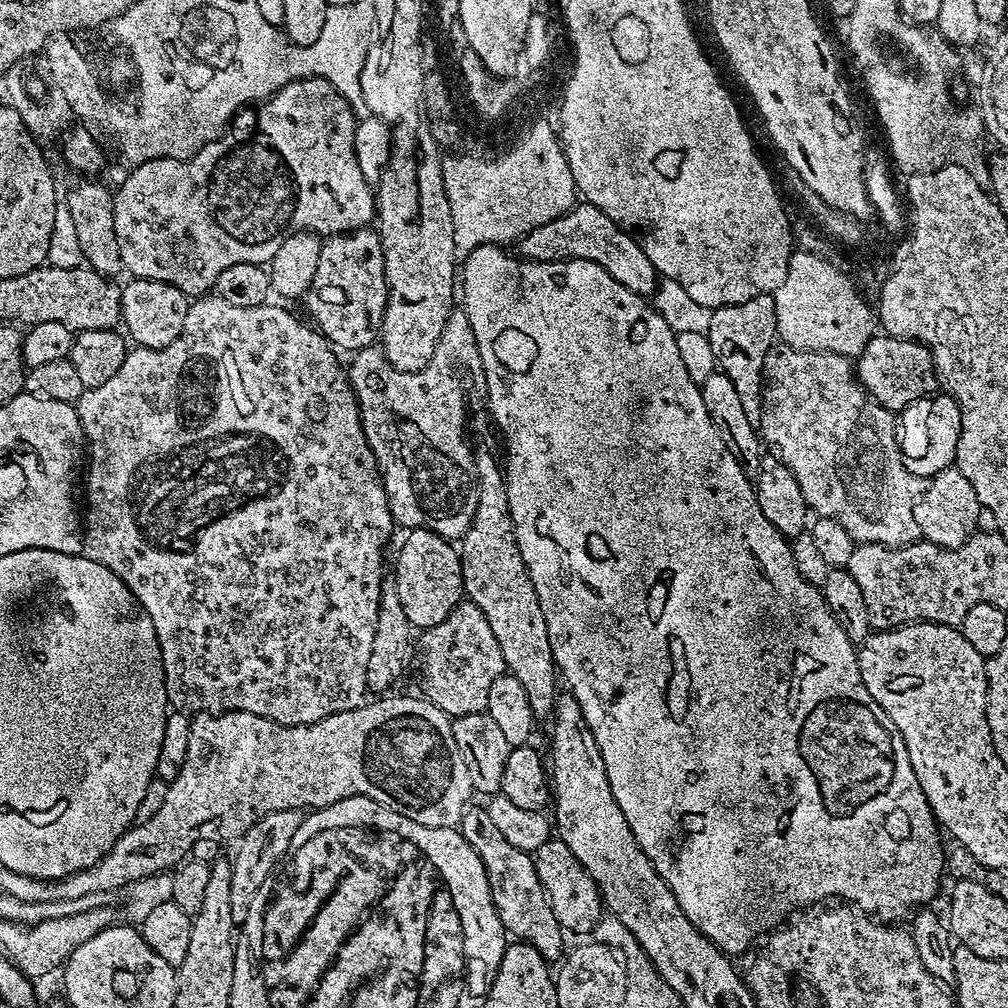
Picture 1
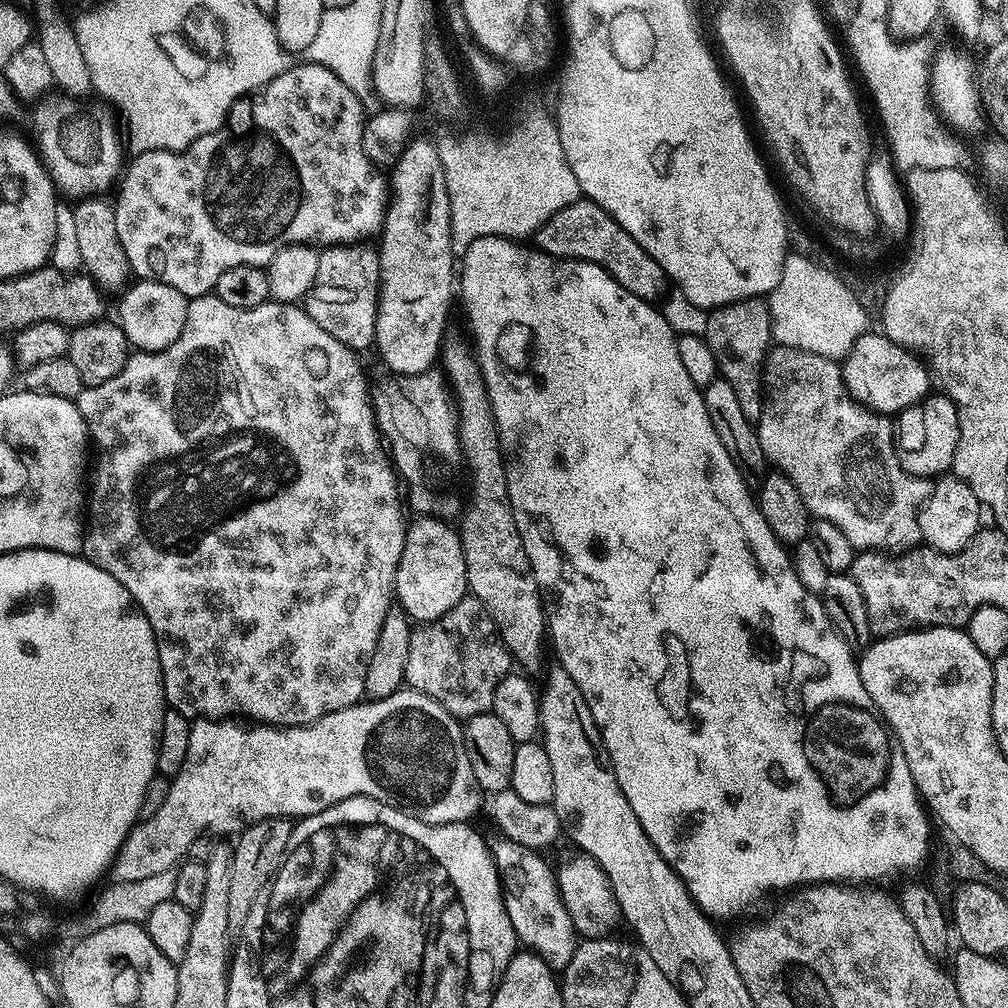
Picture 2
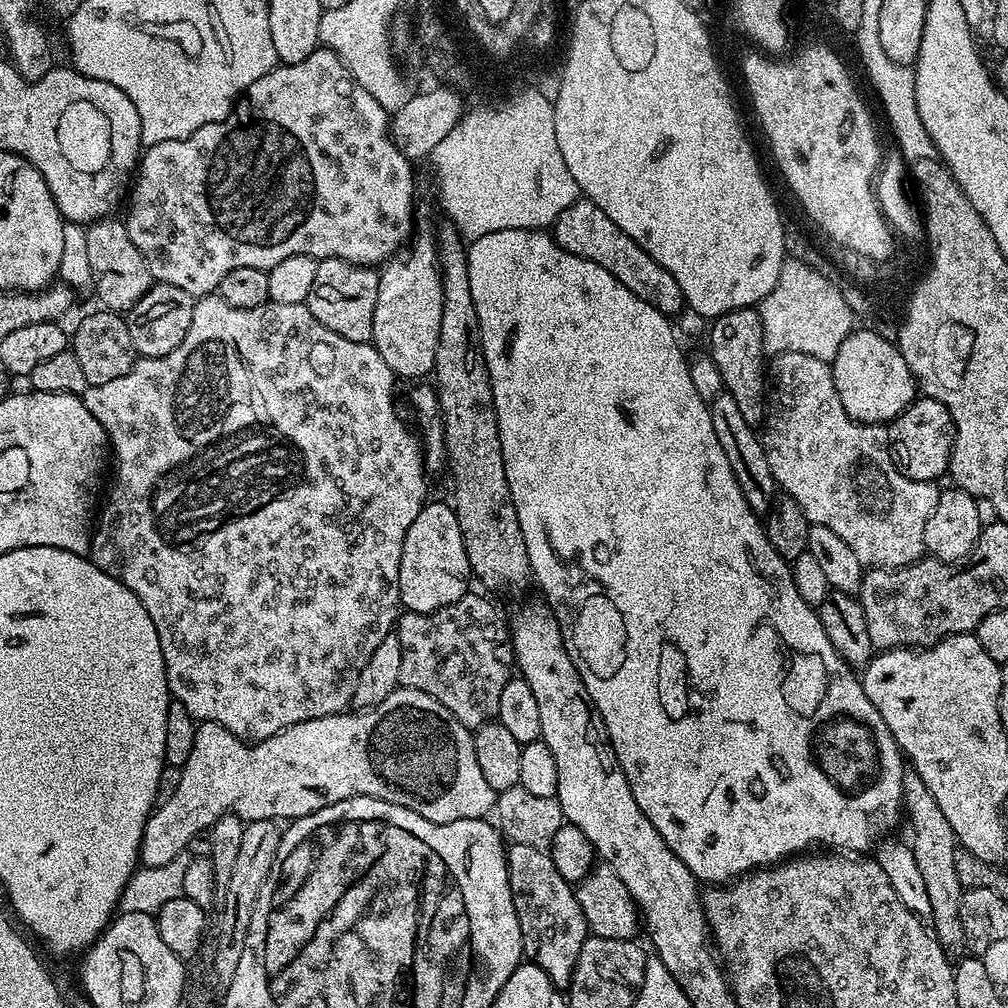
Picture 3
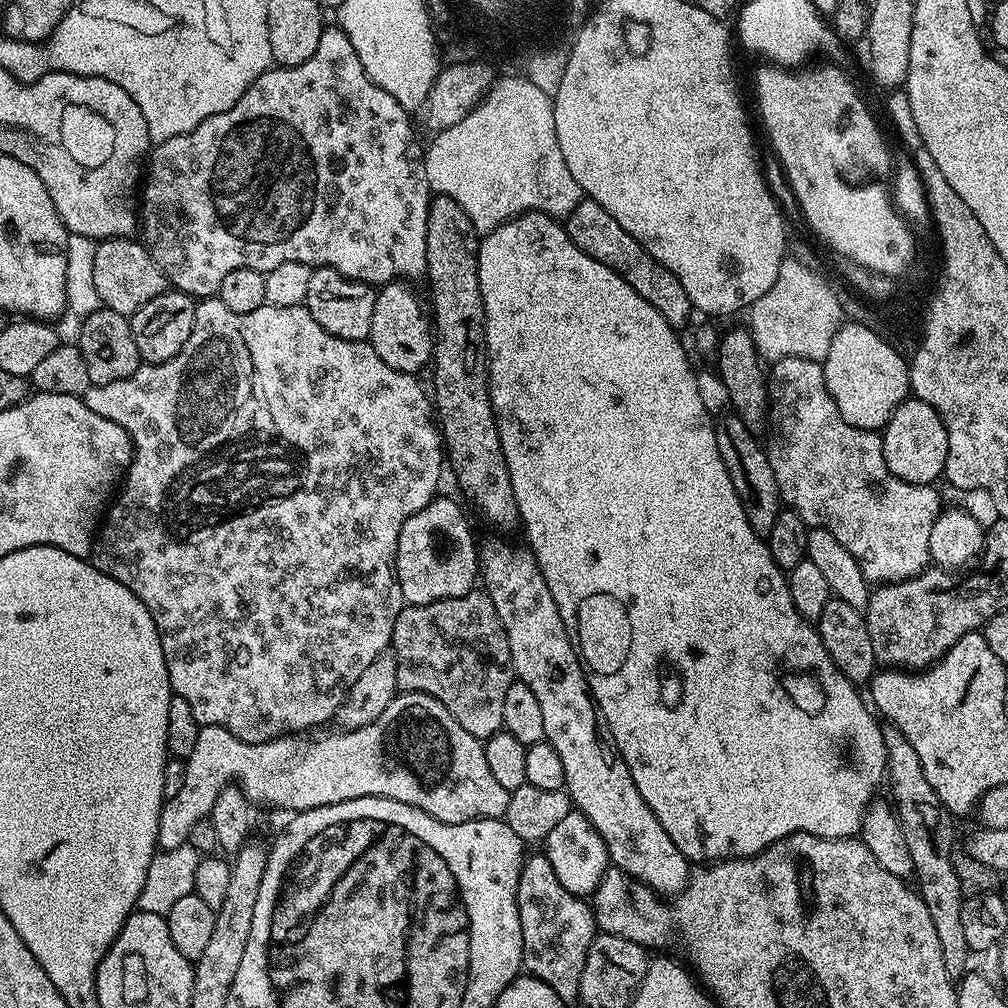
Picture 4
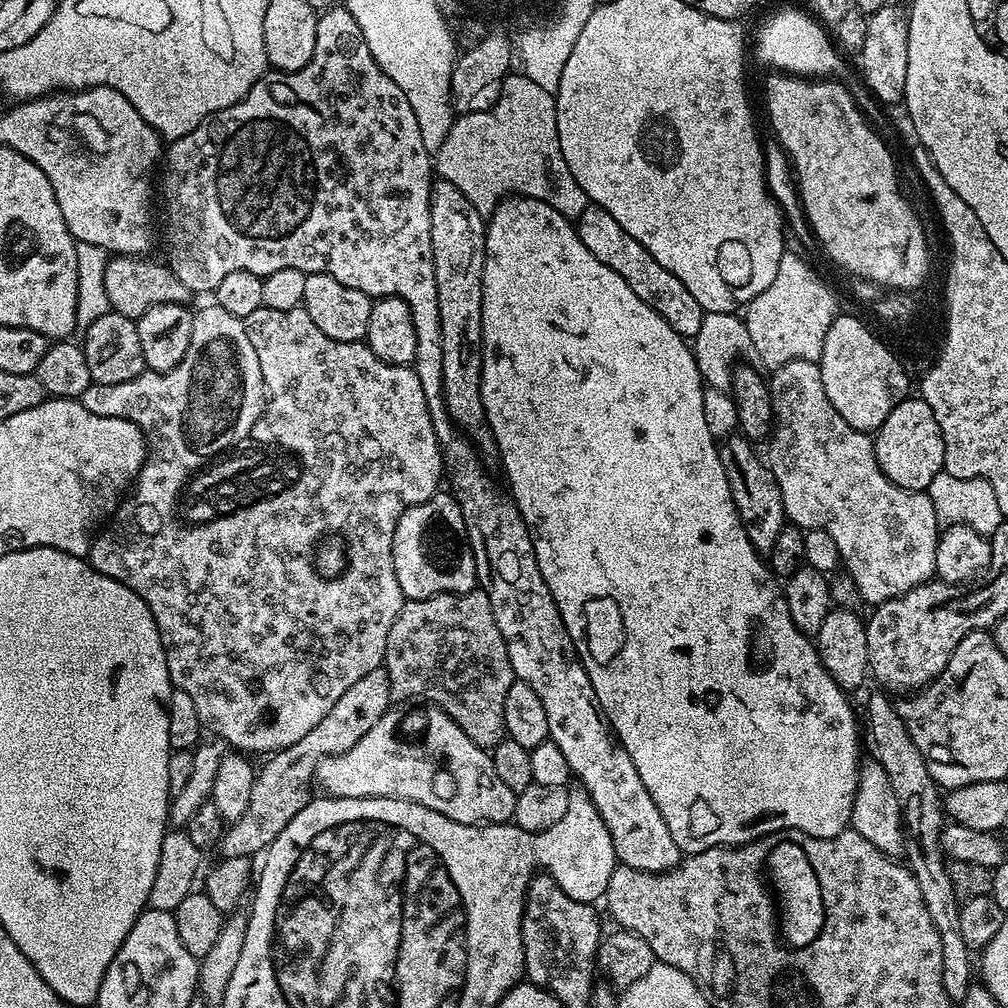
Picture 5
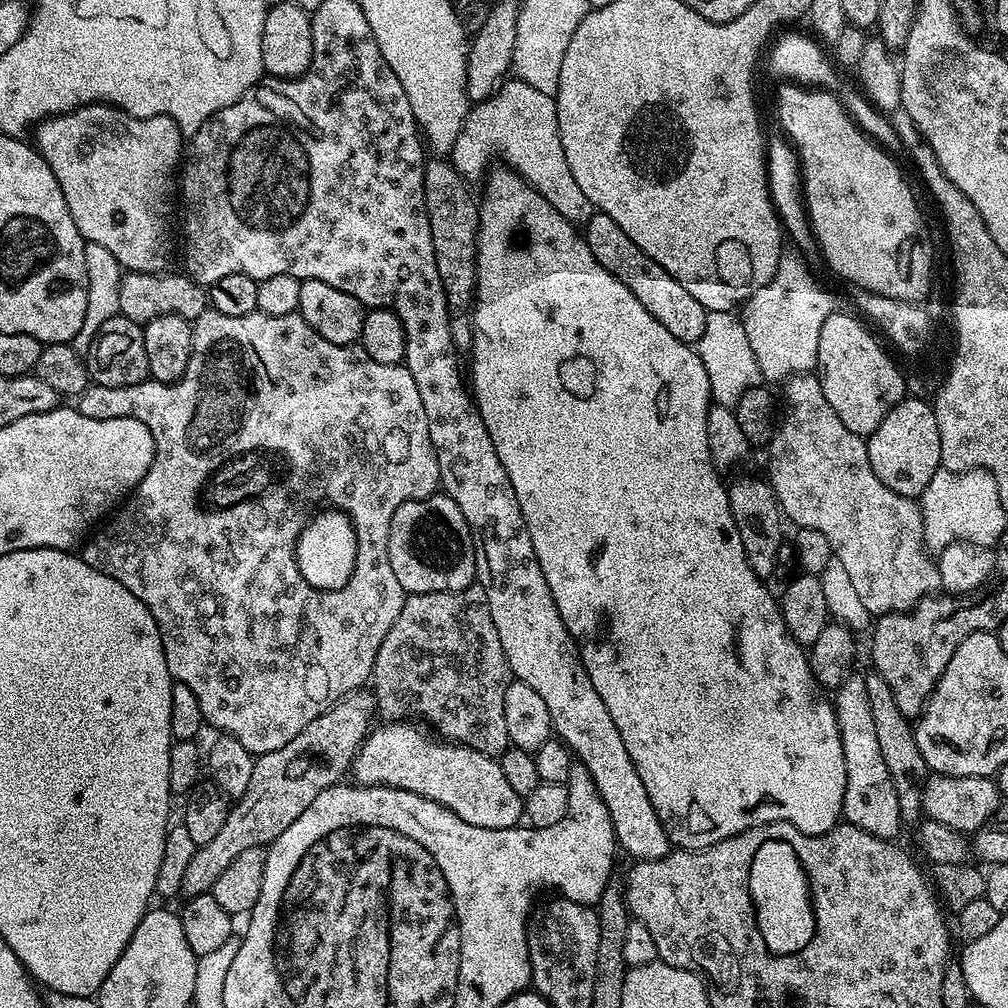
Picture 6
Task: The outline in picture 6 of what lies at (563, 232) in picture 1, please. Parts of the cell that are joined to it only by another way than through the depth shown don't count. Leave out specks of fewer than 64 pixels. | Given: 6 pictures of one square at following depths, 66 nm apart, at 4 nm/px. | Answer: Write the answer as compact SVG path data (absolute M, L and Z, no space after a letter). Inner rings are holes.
M595 211L588 223L583 225L582 235L590 246L590 254L594 254L594 258L598 258L598 262L602 262L602 266L610 270L610 274L614 274L614 278L618 278L618 282L622 282L622 286L638 298L638 302L642 302L642 306L646 306L646 310L650 310L650 314L654 314L654 318L658 318L658 322L674 334L674 338L693 346L699 345L702 330L706 330L708 309L698 302L698 298L694 298L694 294L690 294L690 290L686 290L686 286L682 286L682 282L678 282L678 278L666 274L654 258L634 246L630 234L626 234L626 230L622 230L610 214Z

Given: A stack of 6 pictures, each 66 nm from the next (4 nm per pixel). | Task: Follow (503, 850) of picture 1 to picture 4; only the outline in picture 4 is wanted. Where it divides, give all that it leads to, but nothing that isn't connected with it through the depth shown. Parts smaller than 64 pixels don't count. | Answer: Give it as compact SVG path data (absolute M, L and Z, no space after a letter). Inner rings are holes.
M544 854L525 859L518 878L516 901L522 926L523 971L550 985L565 1006L575 1005L580 998L582 966L586 966L590 942L598 934L591 903L583 896L570 894L558 882L558 874L554 874L554 866L550 866Z

